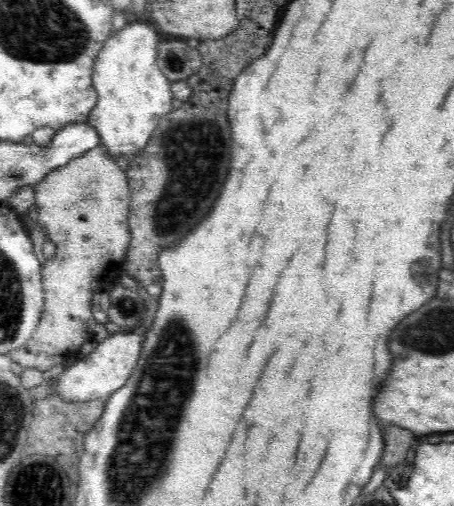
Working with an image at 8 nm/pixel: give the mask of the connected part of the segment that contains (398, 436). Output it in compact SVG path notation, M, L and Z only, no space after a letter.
M381 423L380 429L385 440L385 449L380 465L395 466L407 456L407 451L415 443L415 435L411 431L401 429L391 423Z

